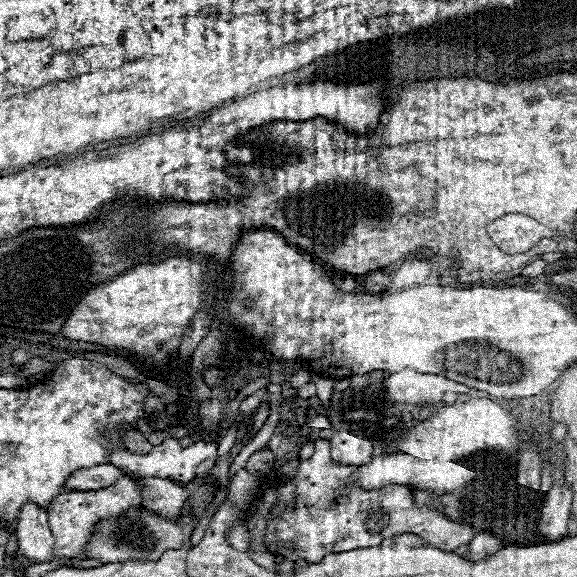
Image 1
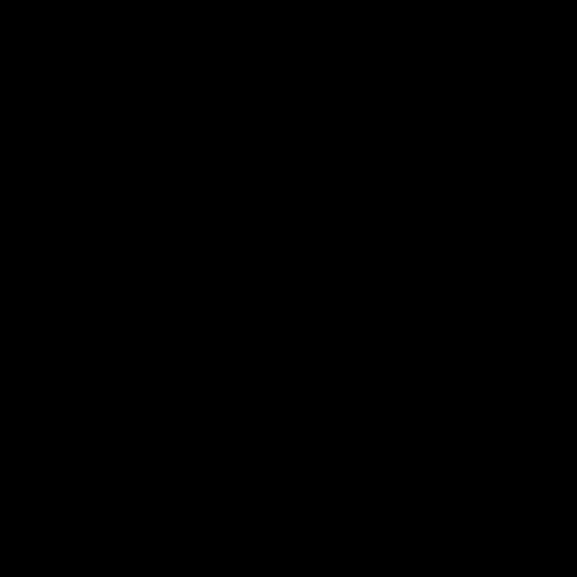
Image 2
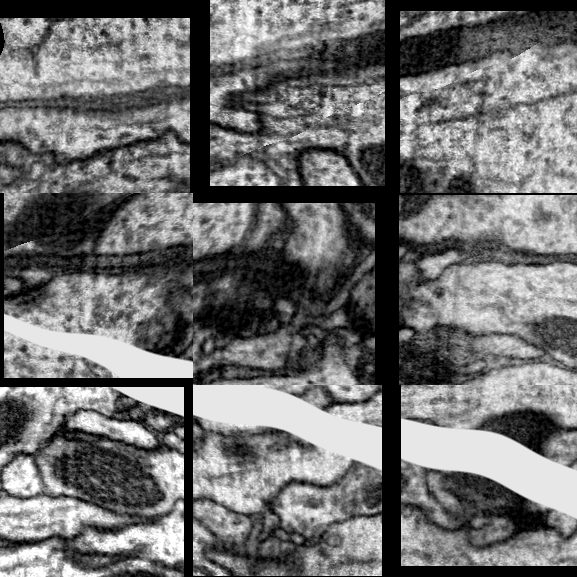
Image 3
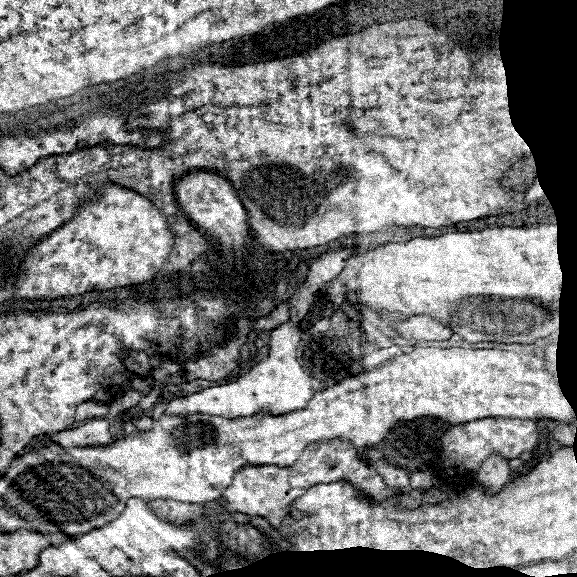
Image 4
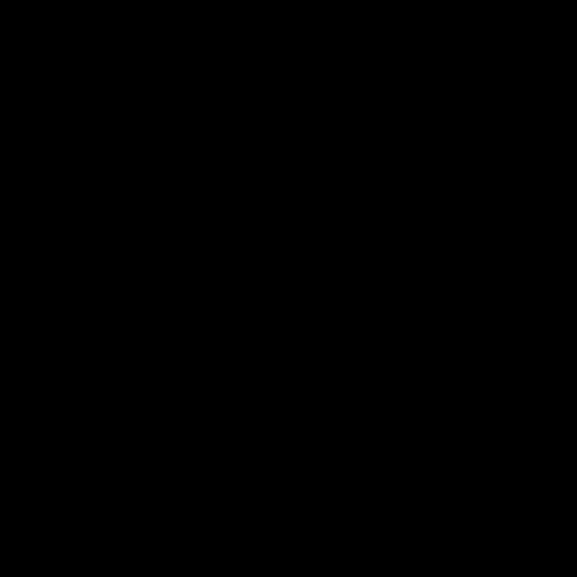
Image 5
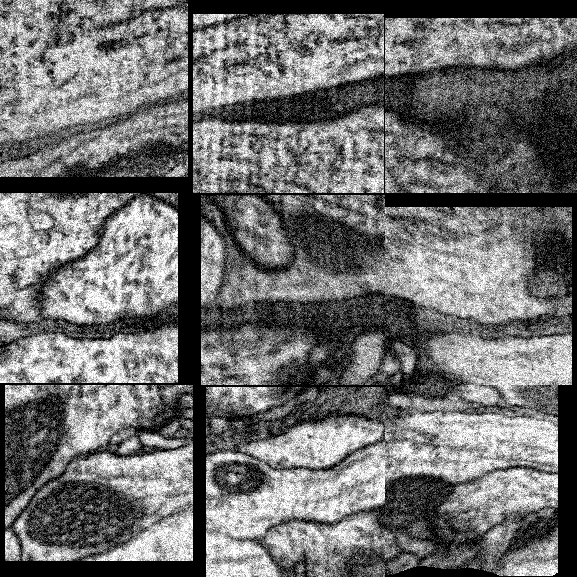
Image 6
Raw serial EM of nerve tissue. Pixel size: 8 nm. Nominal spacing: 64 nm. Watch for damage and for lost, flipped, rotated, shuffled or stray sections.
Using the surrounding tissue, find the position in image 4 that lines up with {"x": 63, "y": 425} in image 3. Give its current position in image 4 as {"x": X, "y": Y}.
{"x": 16, "y": 448}

